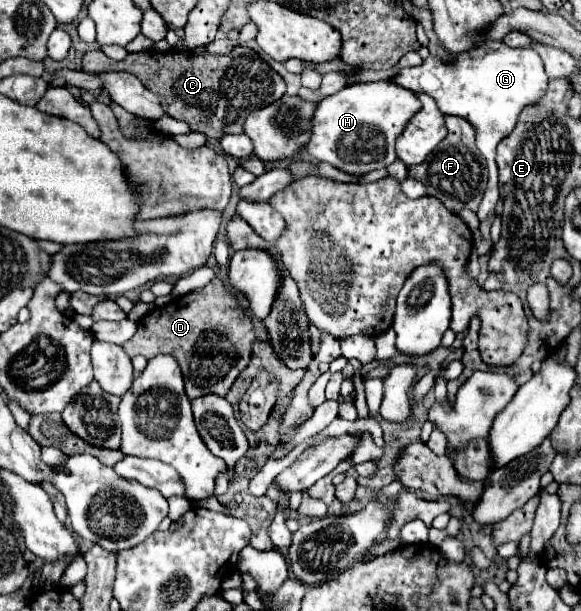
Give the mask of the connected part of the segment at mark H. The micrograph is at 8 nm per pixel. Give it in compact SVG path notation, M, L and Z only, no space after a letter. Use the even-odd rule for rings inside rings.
M392 80L346 86L318 102L314 112L314 130L306 150L316 160L330 162L332 166L356 176L386 168L398 158L396 138L420 108L422 102L414 92Z

